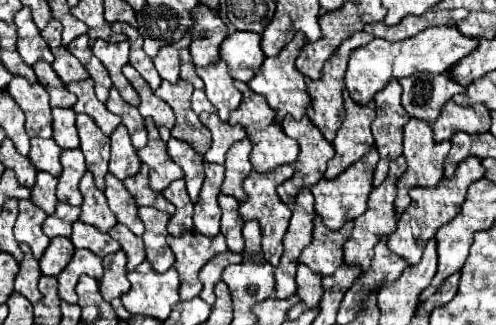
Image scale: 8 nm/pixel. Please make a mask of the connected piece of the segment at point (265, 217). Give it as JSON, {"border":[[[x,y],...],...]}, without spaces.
{"border":[[[282,164],[278,166],[276,170],[270,170],[270,172],[250,172],[244,180],[244,192],[248,196],[246,202],[240,204],[240,218],[242,220],[258,220],[260,226],[262,226],[262,252],[264,252],[264,258],[272,264],[272,266],[278,266],[280,262],[280,256],[282,256],[282,238],[288,230],[288,222],[290,222],[290,208],[280,202],[280,196],[276,194],[276,186],[282,184],[286,178],[292,178],[294,174],[294,168],[292,164]]]}

